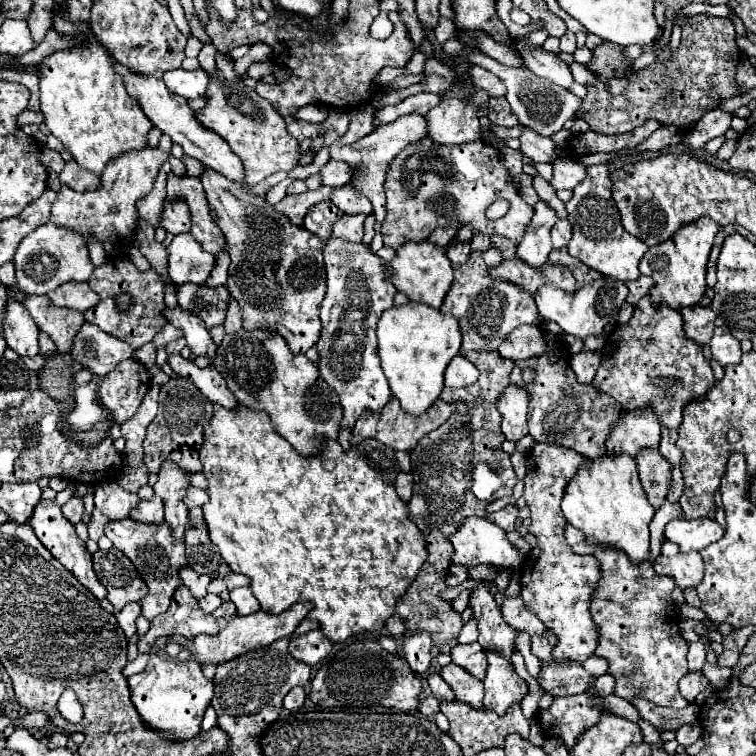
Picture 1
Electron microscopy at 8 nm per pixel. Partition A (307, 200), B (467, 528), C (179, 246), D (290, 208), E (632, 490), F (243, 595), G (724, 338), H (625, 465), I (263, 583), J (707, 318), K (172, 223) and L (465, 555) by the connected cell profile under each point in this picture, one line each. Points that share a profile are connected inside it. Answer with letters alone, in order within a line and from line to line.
A D
B L
C
E H
F
G
I
J
K

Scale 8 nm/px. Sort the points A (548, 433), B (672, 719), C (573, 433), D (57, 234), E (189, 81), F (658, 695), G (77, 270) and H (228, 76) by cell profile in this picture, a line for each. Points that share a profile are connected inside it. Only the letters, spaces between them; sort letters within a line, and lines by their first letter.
A C
B
D G
E
F
H

